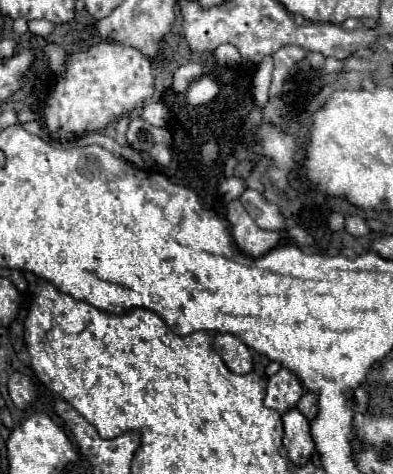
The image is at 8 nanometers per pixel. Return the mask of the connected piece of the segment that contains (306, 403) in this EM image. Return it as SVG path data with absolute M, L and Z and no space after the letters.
M305 393L301 399L299 399L299 403L297 403L297 409L307 417L307 419L313 419L315 415L317 415L317 407L315 407L315 403L317 403L317 395L315 393Z

